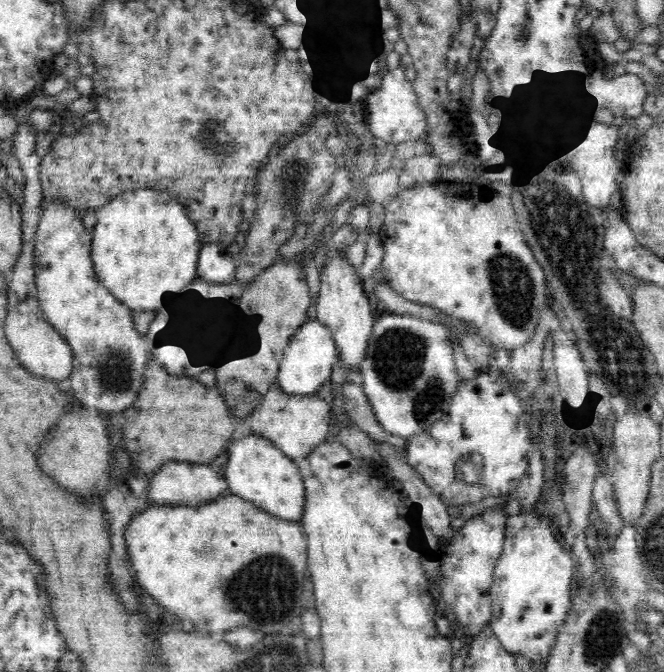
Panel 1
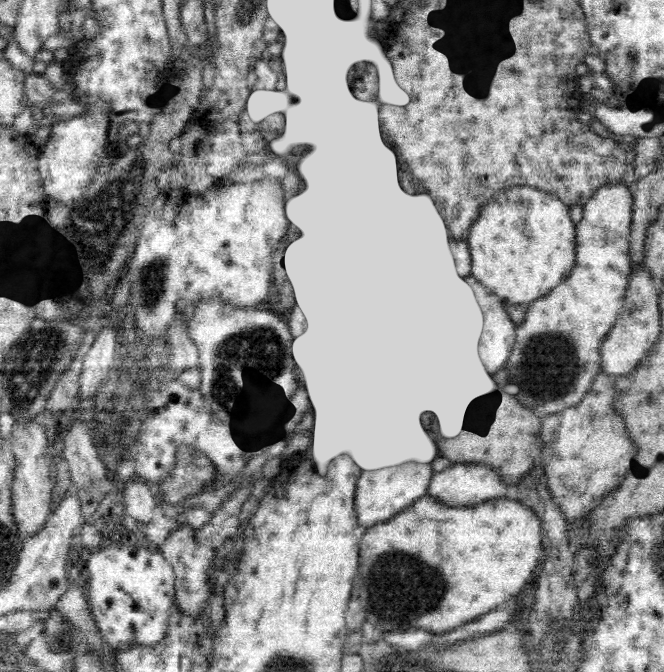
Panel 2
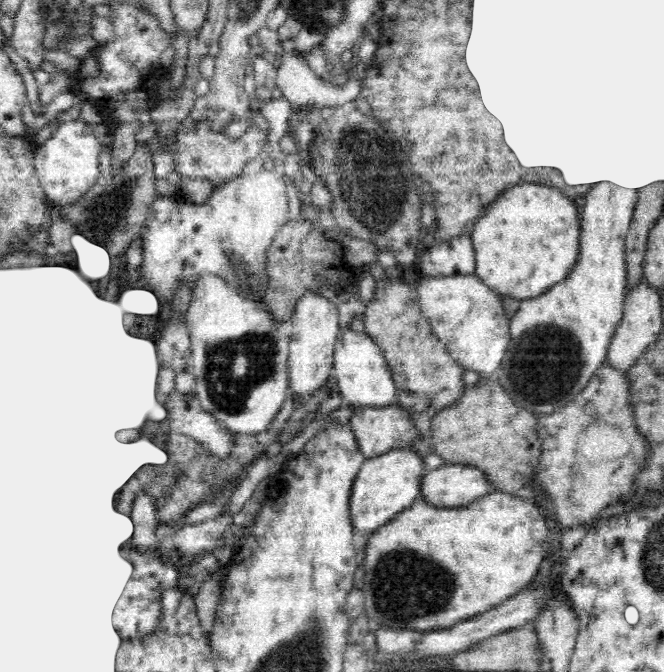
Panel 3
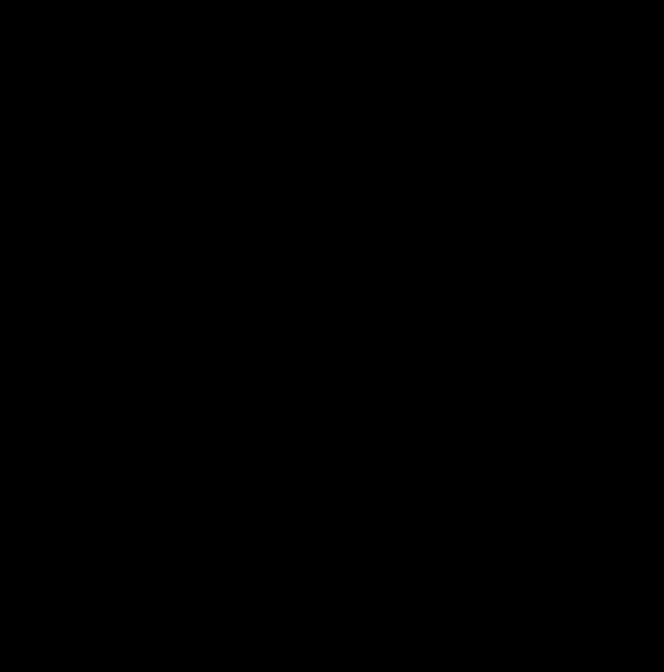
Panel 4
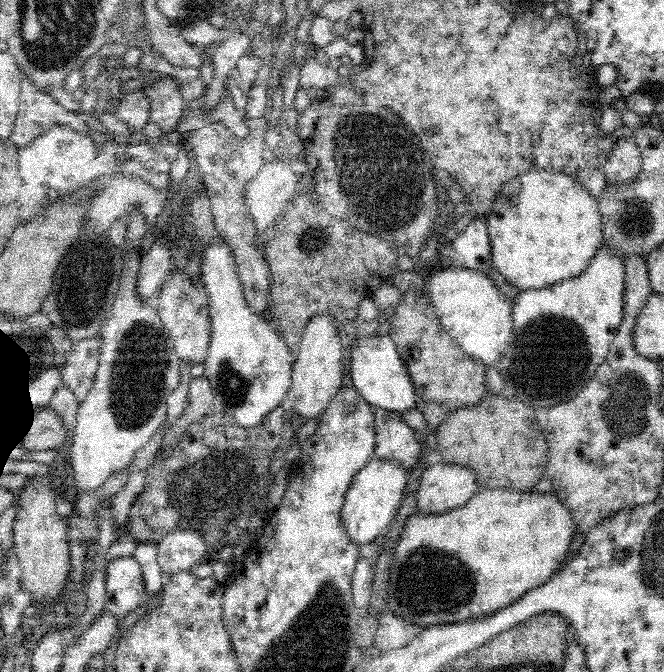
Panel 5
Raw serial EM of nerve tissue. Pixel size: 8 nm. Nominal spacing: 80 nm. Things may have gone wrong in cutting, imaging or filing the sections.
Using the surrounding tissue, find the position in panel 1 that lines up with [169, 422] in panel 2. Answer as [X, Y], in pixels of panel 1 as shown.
[494, 422]

